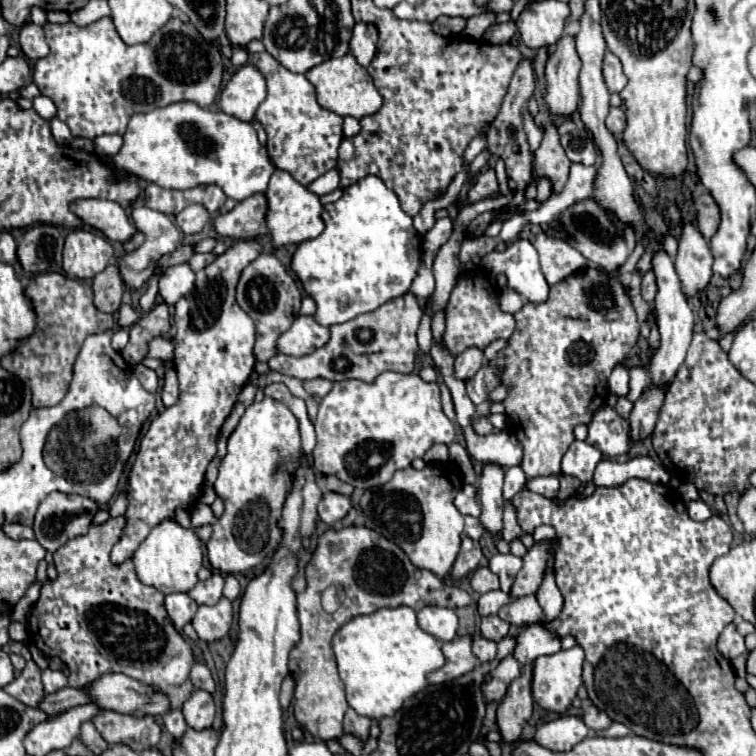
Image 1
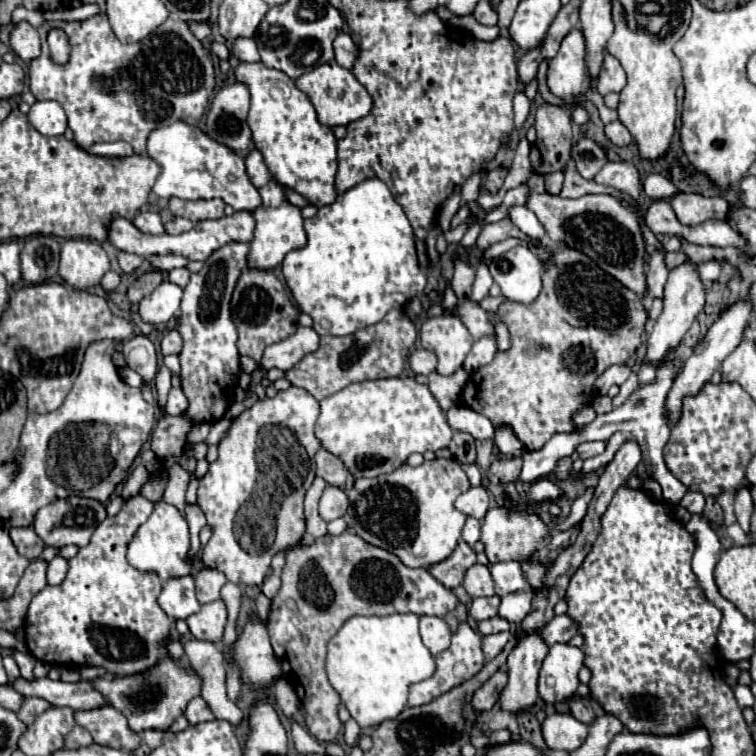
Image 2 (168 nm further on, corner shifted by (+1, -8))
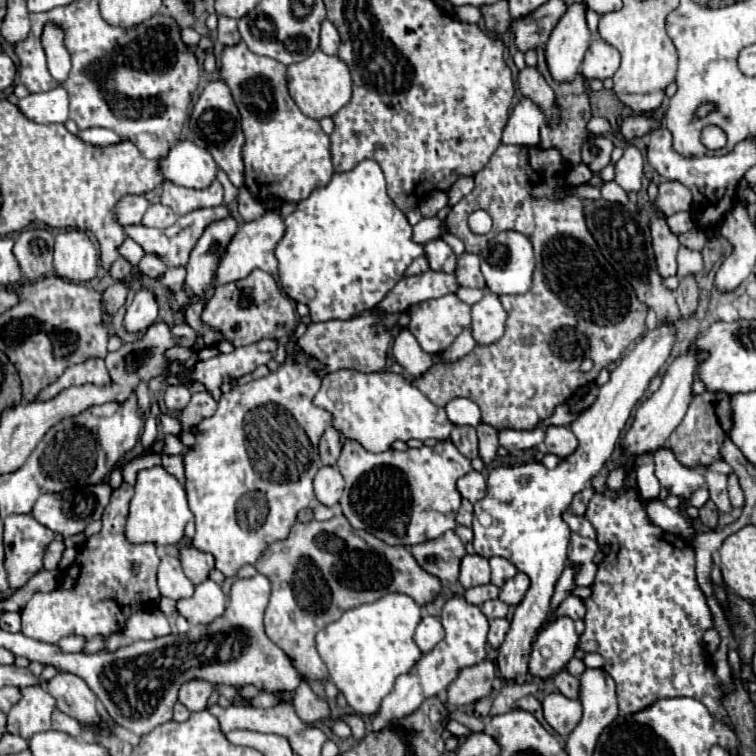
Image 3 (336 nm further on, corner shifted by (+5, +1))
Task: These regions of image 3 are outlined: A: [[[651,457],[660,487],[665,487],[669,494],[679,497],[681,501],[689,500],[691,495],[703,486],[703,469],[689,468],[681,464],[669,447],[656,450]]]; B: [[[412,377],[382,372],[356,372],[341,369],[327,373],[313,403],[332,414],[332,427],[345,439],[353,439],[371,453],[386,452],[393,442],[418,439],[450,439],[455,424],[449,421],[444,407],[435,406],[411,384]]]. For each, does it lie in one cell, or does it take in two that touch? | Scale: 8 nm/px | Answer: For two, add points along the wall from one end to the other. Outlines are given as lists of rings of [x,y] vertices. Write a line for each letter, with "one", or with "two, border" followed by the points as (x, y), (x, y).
A: one
B: one

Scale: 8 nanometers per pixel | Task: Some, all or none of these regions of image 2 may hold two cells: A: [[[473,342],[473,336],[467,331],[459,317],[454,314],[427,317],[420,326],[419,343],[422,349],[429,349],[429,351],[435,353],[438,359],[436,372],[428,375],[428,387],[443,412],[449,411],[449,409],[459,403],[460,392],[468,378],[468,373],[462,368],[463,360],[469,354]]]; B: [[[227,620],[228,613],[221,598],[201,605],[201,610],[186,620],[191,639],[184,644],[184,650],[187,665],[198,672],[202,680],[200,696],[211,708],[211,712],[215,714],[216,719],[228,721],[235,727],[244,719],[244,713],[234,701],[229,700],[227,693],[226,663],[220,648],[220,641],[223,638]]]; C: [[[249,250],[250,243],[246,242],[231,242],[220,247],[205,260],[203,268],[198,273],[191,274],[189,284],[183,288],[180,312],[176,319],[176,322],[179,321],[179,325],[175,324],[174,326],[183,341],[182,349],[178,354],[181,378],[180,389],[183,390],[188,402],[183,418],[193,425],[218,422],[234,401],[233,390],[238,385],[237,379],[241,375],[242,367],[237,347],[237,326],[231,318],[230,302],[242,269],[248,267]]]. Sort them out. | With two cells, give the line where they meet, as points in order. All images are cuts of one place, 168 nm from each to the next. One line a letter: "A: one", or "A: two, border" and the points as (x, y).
A: two, border (462, 368), (448, 376), (436, 372)
B: two, border (191, 637), (205, 640), (219, 644)
C: one

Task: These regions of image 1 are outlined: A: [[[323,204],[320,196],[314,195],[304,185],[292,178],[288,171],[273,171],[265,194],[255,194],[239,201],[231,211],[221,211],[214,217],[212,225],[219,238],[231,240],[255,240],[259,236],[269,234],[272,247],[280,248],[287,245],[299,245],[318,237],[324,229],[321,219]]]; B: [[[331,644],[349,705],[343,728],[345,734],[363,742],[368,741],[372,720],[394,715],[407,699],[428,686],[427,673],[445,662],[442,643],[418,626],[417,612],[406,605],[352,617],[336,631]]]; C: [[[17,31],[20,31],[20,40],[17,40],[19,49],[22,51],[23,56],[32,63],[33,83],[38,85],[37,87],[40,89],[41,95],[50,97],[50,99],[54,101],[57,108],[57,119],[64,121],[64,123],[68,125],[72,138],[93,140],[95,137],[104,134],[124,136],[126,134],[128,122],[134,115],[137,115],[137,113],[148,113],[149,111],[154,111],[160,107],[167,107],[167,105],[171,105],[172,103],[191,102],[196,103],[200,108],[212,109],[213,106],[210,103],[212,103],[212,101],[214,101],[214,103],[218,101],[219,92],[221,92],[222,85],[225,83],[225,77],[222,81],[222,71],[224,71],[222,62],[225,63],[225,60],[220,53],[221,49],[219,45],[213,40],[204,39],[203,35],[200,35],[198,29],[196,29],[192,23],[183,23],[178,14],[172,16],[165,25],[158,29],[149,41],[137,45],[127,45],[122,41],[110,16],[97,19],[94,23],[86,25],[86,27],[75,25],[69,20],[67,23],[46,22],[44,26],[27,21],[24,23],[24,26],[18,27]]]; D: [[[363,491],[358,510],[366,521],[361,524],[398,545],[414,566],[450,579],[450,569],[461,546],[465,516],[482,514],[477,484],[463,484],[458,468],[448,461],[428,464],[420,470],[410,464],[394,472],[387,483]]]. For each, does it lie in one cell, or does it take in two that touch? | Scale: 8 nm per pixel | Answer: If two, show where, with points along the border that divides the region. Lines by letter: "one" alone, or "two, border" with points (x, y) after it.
A: two, border (265, 194), (267, 205), (265, 224), (269, 233)
B: two, border (349, 708), (353, 708), (359, 714), (367, 716), (371, 720)
C: two, border (43, 26), (42, 30), (48, 51), (32, 63)
D: two, border (463, 484), (454, 495), (452, 501), (454, 506), (464, 516)

